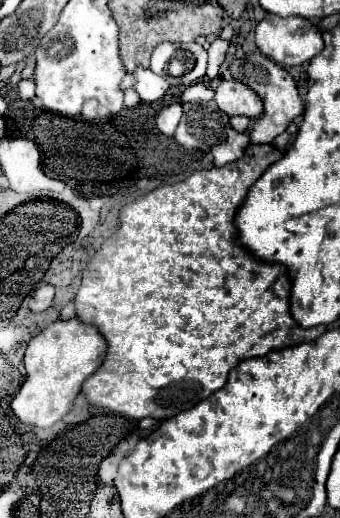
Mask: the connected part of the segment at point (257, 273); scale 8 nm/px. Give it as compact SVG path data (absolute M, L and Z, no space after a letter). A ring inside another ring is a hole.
M250 145L238 161L232 161L222 167L194 171L188 179L184 179L180 183L164 183L164 185L156 187L154 191L138 197L136 201L132 201L120 209L118 229L114 231L112 237L108 237L100 245L100 249L96 251L96 255L92 257L88 267L84 267L82 283L80 283L78 295L74 299L76 319L86 325L96 327L100 331L100 335L108 341L108 353L106 353L104 363L82 385L82 393L84 393L84 397L88 397L90 405L108 409L112 413L126 415L130 419L144 419L144 417L168 419L172 415L178 415L182 409L190 409L200 399L208 399L208 395L212 395L214 391L224 387L228 373L240 361L250 359L250 357L262 357L268 351L284 349L286 345L300 343L300 325L290 315L290 299L288 299L290 297L290 279L288 279L286 269L282 265L270 265L270 263L254 259L242 245L236 243L236 229L234 229L234 213L236 213L238 205L242 203L242 199L246 197L248 187L280 157L282 157L282 151L274 145Z

